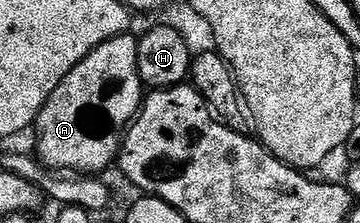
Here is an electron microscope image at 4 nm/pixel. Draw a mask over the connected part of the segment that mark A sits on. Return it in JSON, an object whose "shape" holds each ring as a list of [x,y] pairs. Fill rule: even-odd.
{"shape":[[[133,34],[118,35],[104,45],[97,47],[88,57],[84,57],[60,81],[58,88],[48,97],[36,120],[38,127],[37,158],[43,168],[54,173],[77,173],[82,177],[98,177],[110,166],[115,166],[120,155],[124,132],[134,122],[143,102],[144,88],[138,76],[136,57],[138,56],[138,39]]]}

